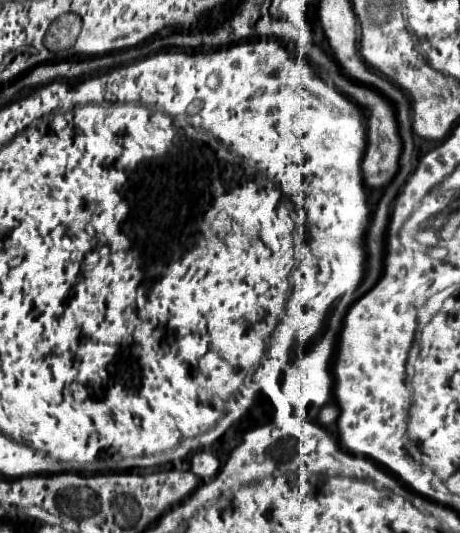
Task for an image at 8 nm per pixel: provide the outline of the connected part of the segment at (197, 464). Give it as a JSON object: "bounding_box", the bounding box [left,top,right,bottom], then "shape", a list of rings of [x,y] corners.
{"bounding_box":[191,452,219,480],"shape":[[[195,452],[191,456],[191,472],[201,480],[209,480],[219,472],[219,460],[209,452]]]}

